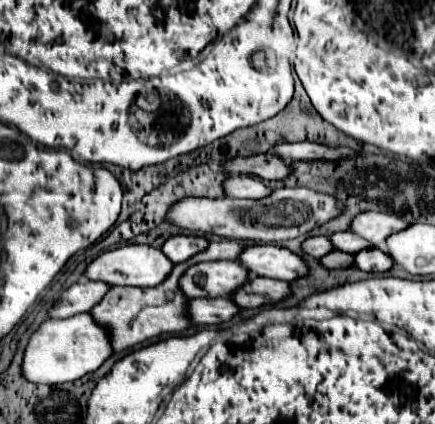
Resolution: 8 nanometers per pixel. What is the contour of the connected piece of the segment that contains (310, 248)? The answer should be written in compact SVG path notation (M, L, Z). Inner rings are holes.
M310 236L302 242L302 250L312 258L320 258L332 250L332 244L326 236Z

